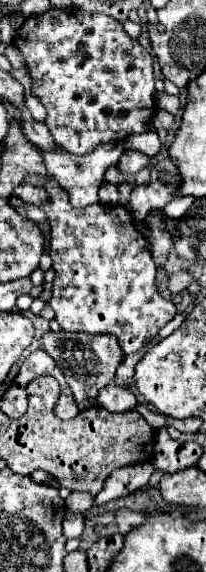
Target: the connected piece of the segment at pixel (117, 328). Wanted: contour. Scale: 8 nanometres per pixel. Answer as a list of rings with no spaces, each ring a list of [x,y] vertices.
[[[53,177],[43,187],[49,199],[39,209],[45,211],[51,225],[49,249],[55,279],[49,305],[55,311],[55,321],[63,331],[115,335],[125,355],[135,353],[177,313],[175,305],[161,297],[155,285],[157,269],[149,253],[149,243],[135,229],[133,217],[125,207],[93,203],[75,209],[69,203],[67,191]]]

